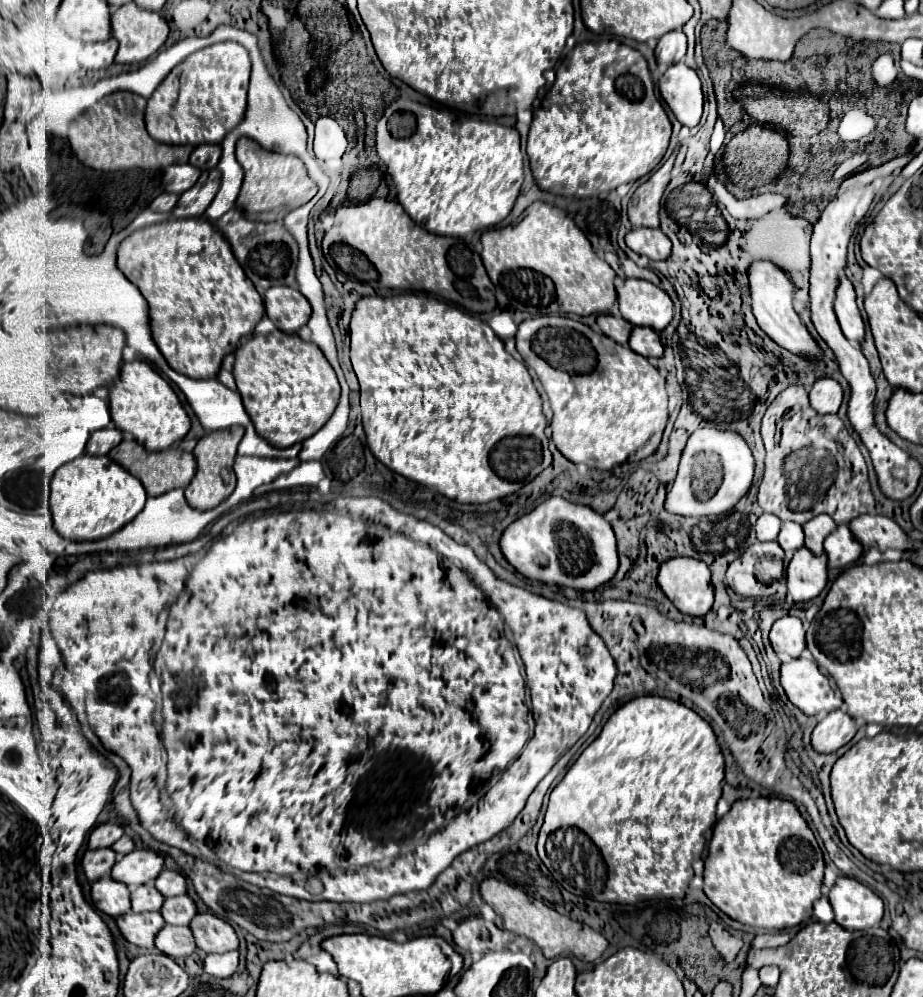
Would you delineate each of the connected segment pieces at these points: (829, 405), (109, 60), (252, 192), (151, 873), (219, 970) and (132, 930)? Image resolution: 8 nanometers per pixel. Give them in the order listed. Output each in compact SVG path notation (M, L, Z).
M821 378L813 384L809 400L817 414L837 414L843 404L843 388L831 378Z
M113 38L105 40L105 42L87 44L83 48L83 54L81 54L81 66L87 70L107 68L113 64L115 52L117 52L117 42L113 42Z
M243 136L237 140L237 162L241 164L245 178L235 206L245 218L251 218L253 222L281 220L287 212L299 208L317 194L315 182L309 178L305 164L297 156L281 156L275 152L267 152L255 140Z
M141 848L125 856L119 856L111 870L111 878L127 886L141 886L153 882L161 870L163 870L163 856L153 850Z
M239 952L229 954L209 954L203 960L203 972L215 978L229 978L237 970L239 964Z
M127 912L117 918L117 926L127 942L151 950L155 936L165 926L165 922L159 912L143 912L143 914Z

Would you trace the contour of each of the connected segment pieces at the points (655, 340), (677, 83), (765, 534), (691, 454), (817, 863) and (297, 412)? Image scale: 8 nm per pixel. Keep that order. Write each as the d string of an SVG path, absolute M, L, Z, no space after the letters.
M633 328L633 334L629 336L629 346L633 352L649 358L649 356L663 356L663 344L657 332L653 328Z
M685 62L667 68L659 78L659 92L683 126L697 126L703 112L703 92L695 70Z
M763 514L763 516L759 516L759 520L755 524L755 532L761 542L777 540L779 530L781 530L781 520L775 514Z
M695 430L681 456L679 474L667 494L667 510L679 516L711 516L731 510L747 494L753 480L753 454L745 440L729 430Z
M777 796L747 798L737 800L713 828L709 854L705 858L703 892L721 912L741 924L767 930L785 930L809 920L813 902L821 898L823 868L825 862L821 848L793 802Z
M281 330L265 336L255 334L239 346L233 376L257 434L275 448L289 448L313 436L331 418L339 398L337 376L321 350L313 342Z

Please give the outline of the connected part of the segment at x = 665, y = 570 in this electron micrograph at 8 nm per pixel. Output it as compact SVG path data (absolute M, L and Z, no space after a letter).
M669 558L659 570L659 586L683 614L705 616L713 606L711 572L701 560Z

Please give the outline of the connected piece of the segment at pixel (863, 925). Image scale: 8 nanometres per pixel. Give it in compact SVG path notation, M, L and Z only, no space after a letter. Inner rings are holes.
M839 876L835 886L829 892L829 902L831 902L833 912L835 912L835 922L841 928L849 930L849 932L853 932L853 930L869 930L869 928L877 926L881 922L881 918L883 918L883 900L871 888L857 882L855 878Z

